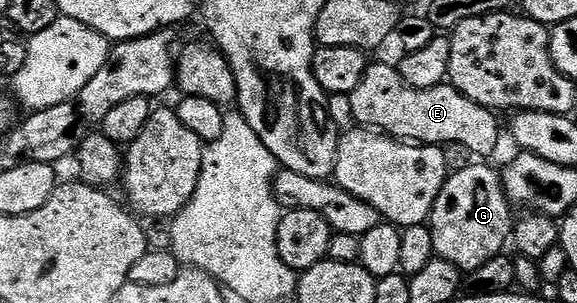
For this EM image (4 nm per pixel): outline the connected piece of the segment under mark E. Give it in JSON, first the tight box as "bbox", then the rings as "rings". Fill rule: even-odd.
{"bbox":[349,64,499,159],"rings":[[[368,64],[361,83],[357,83],[357,91],[349,96],[356,126],[385,133],[400,141],[440,147],[464,145],[479,159],[487,159],[499,145],[499,121],[492,110],[473,103],[473,99],[465,99],[465,95],[449,83],[432,89],[411,89],[394,64]]]}

